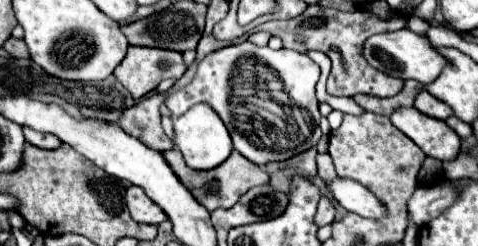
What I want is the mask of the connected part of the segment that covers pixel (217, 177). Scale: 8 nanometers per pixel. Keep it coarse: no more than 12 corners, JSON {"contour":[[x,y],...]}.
{"contour":[[175,148],[163,154],[209,212],[233,208],[269,174],[237,150],[209,172],[187,168]]}

